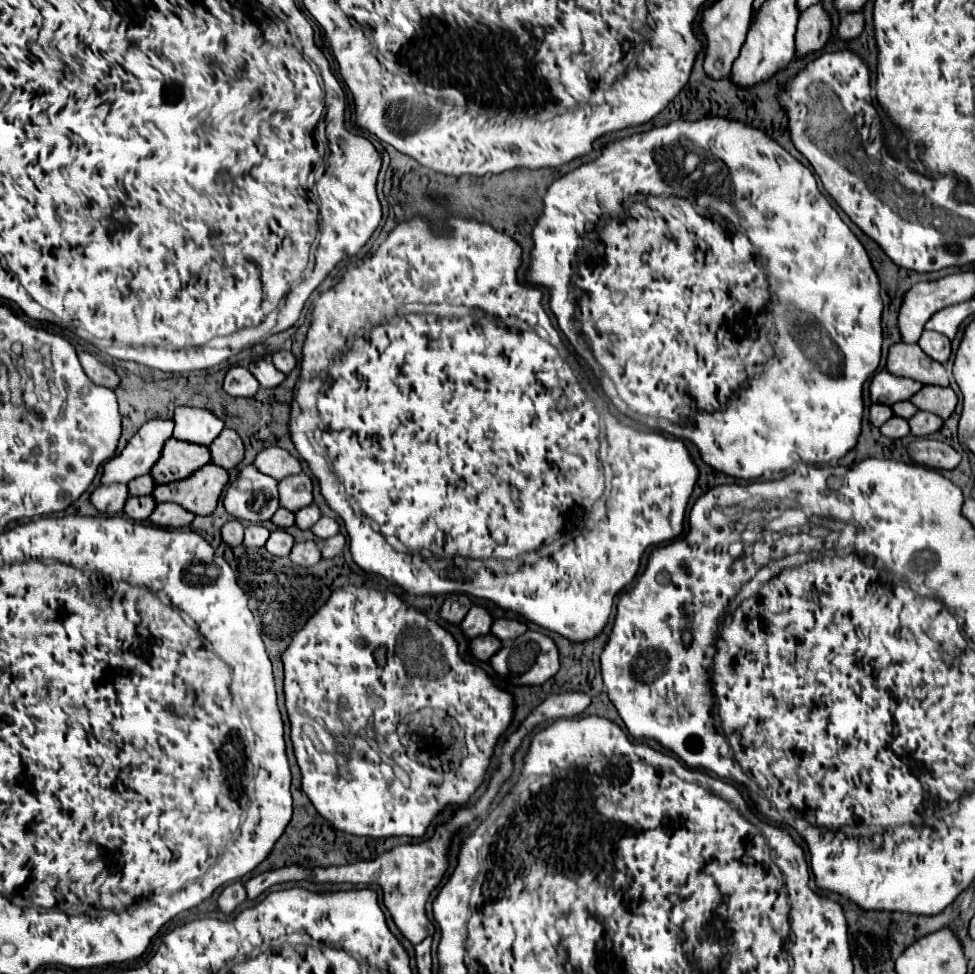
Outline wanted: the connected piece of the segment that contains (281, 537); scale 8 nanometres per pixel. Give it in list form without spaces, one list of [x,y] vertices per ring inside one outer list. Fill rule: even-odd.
[[[276,529],[276,531],[272,531],[272,533],[270,533],[270,537],[268,537],[268,541],[266,541],[264,549],[266,549],[268,553],[276,555],[276,557],[286,557],[286,555],[290,553],[292,545],[294,545],[294,539],[292,539],[286,531]]]

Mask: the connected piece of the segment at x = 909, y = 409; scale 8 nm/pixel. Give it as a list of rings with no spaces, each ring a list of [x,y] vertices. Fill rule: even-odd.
[[[900,401],[896,405],[892,405],[892,411],[896,417],[902,417],[902,419],[910,419],[918,409],[910,403],[910,401]]]

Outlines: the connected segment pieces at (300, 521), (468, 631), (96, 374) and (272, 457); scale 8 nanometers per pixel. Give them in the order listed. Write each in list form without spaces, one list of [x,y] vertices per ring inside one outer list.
[[[314,503],[294,513],[294,525],[298,529],[310,529],[318,519],[320,519],[320,511],[318,511],[318,507]]]
[[[474,605],[466,617],[462,619],[460,623],[460,631],[464,633],[466,639],[474,639],[474,637],[480,637],[480,635],[486,635],[488,629],[492,625],[492,617],[490,613],[486,611],[486,607],[480,607],[480,605]]]
[[[78,351],[78,359],[80,359],[80,365],[84,369],[84,373],[96,383],[96,385],[104,385],[104,387],[110,387],[114,389],[118,383],[120,383],[120,377],[104,363],[100,363],[96,357],[92,357],[90,353],[86,351]]]
[[[268,447],[268,449],[262,449],[254,463],[252,463],[256,469],[260,469],[260,473],[280,481],[288,475],[296,475],[296,473],[302,473],[302,467],[300,467],[300,461],[294,459],[292,455],[288,455],[286,451],[282,451],[280,447]]]

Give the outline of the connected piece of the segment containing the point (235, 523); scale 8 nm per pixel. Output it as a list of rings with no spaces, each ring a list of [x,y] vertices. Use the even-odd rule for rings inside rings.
[[[232,519],[228,521],[224,527],[222,527],[222,541],[230,547],[238,547],[244,539],[244,527],[238,519]]]

